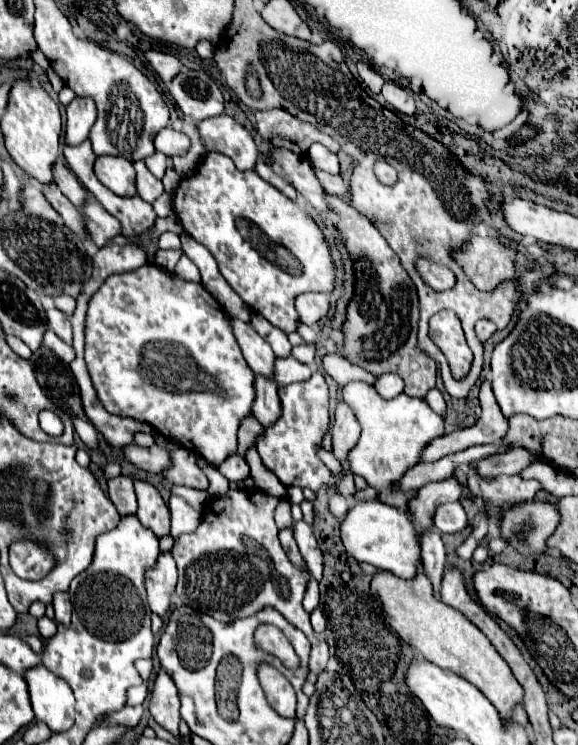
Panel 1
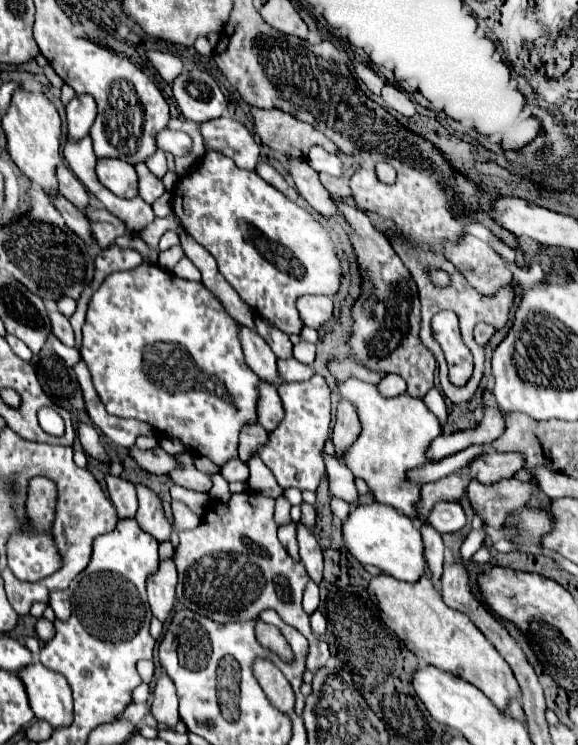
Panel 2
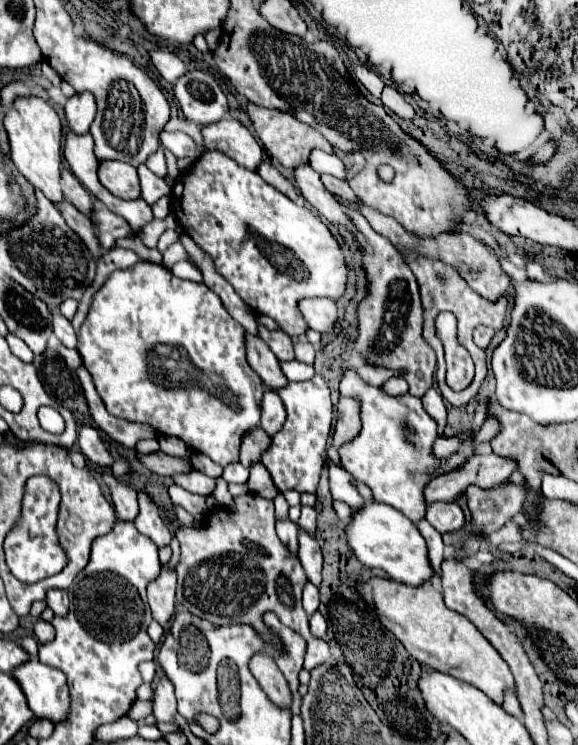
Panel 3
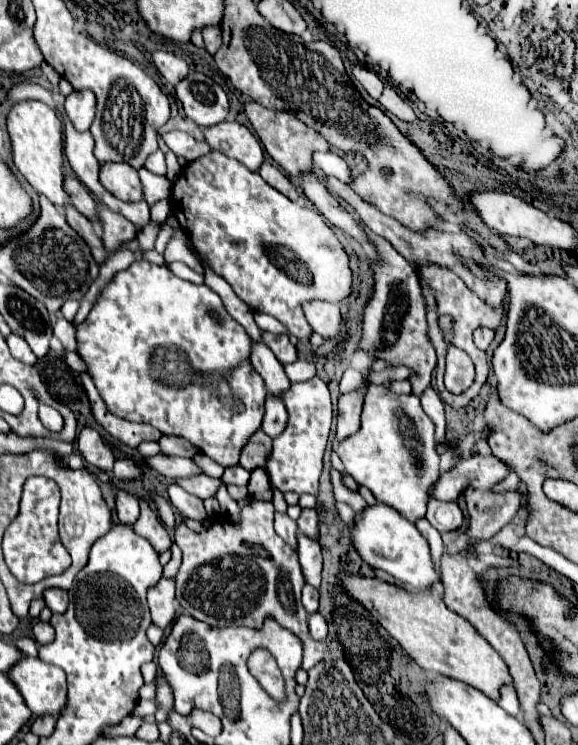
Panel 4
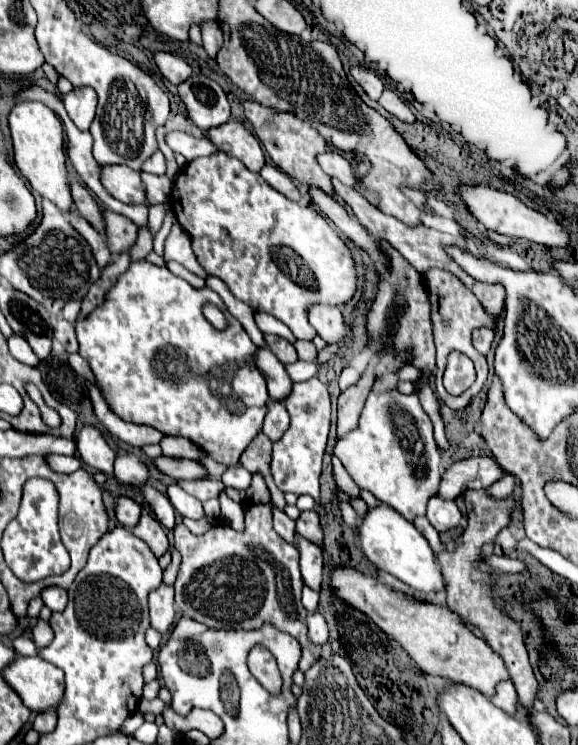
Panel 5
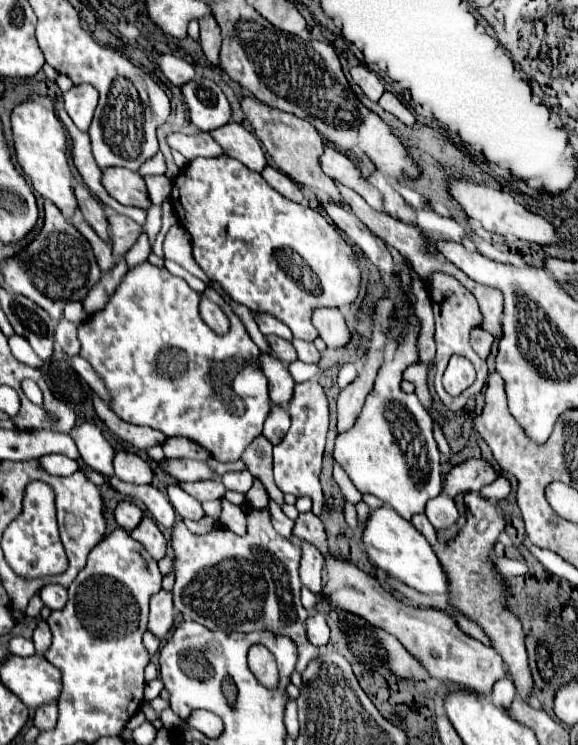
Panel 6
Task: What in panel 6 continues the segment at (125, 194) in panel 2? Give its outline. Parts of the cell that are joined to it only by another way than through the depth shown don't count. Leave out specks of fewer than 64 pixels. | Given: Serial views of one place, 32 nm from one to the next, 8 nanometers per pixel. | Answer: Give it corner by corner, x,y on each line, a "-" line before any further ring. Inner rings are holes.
106,168
102,174
102,184
108,194
120,200
124,206
136,206
148,210
152,206
144,178
138,172
126,168

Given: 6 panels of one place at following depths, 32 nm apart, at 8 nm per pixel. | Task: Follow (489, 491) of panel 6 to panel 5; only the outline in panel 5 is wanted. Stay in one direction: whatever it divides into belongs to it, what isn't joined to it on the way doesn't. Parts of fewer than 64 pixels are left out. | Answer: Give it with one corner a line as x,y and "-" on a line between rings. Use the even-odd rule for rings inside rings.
507,474
490,487
487,488
487,493
494,498
503,498
510,495
513,492
516,478

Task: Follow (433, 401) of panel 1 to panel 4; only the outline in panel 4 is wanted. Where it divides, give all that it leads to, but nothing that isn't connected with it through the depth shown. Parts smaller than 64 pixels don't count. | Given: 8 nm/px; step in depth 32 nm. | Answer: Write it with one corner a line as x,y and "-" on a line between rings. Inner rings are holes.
428,388
428,390
420,396
420,402
422,402
424,412
432,418
432,422
434,422
434,426
436,426
436,442
446,442
446,436
444,436
444,428
446,428
444,404
442,404
438,392
432,390
432,388

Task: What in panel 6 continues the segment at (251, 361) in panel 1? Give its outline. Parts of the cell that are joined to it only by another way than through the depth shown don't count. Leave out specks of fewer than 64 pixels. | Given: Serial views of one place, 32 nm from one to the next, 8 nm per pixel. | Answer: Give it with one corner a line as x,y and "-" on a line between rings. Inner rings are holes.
262,354
260,360
262,360
264,374
268,376
268,382
270,382
270,398
272,398
272,404
286,406
292,400
294,384
296,382
292,380
292,376
284,368
284,364
280,360
276,360
274,356

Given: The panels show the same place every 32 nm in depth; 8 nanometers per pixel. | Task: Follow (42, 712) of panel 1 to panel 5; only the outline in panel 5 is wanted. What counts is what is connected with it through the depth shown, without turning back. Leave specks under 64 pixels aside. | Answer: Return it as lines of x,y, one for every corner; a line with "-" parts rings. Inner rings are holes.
18,656
8,670
2,670
4,682
16,690
34,712
42,712
50,706
58,706
64,694
64,672
40,656

